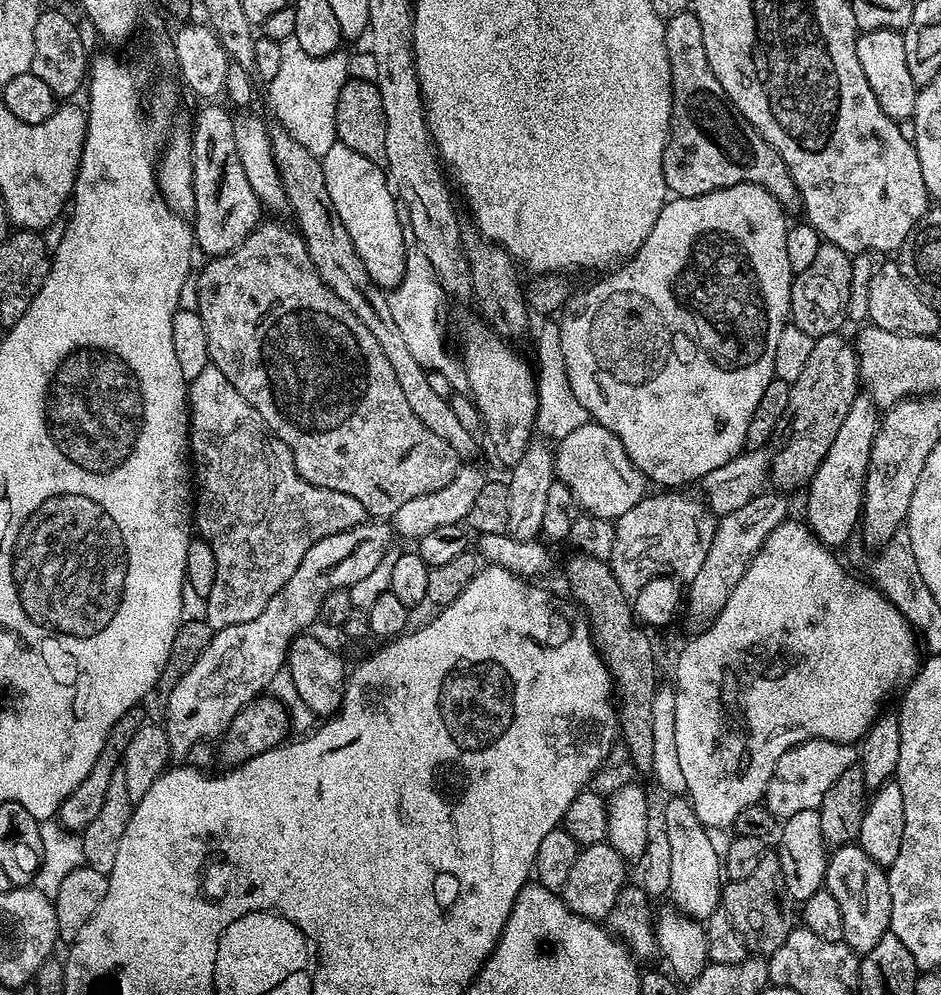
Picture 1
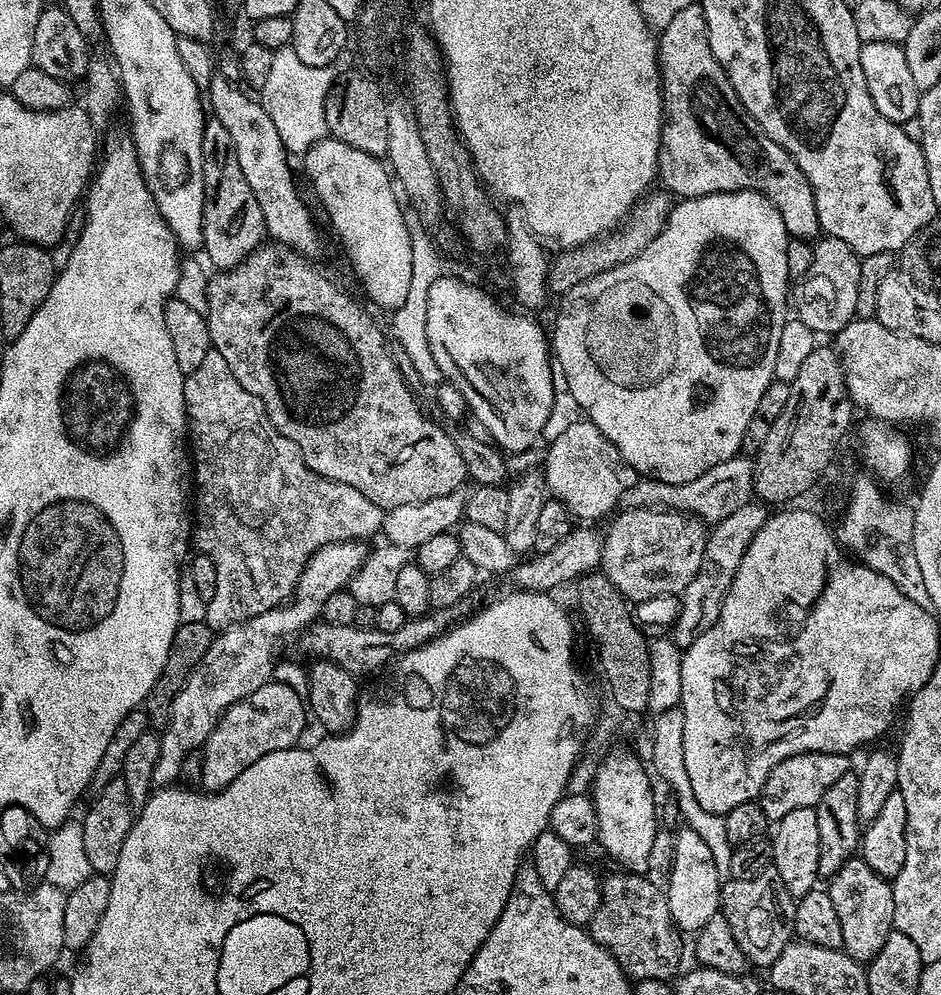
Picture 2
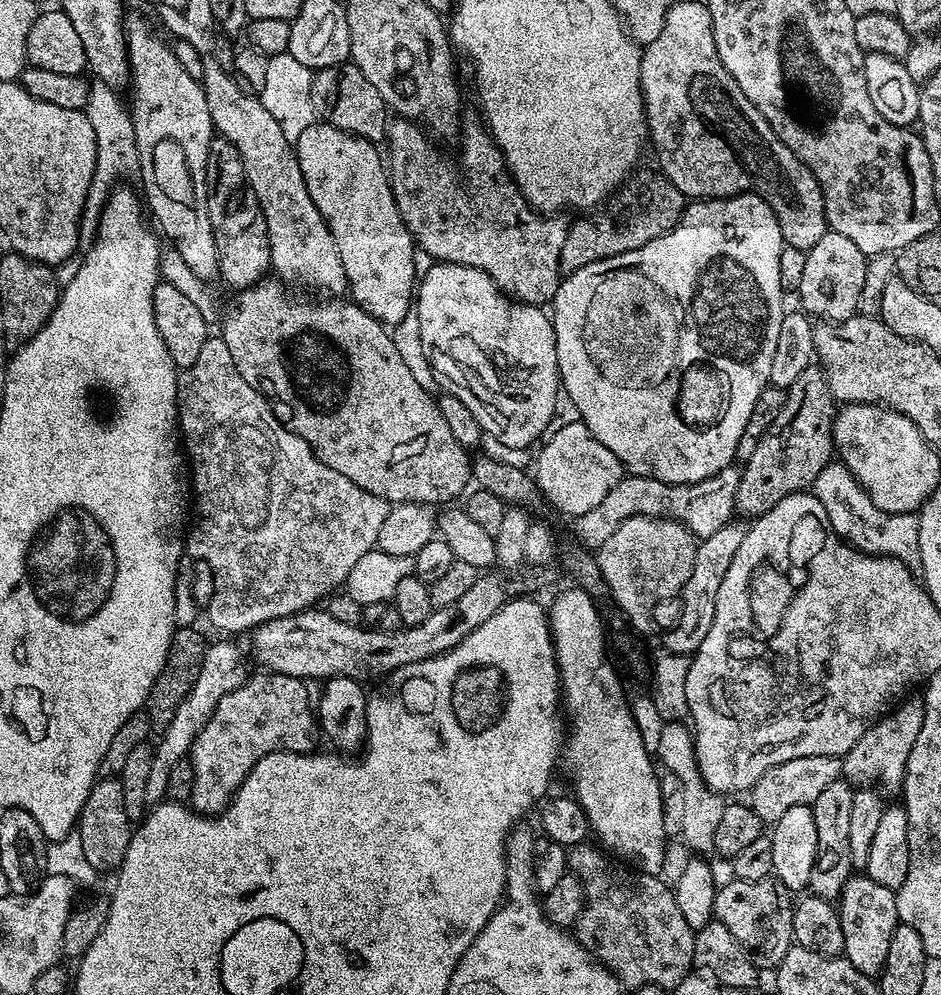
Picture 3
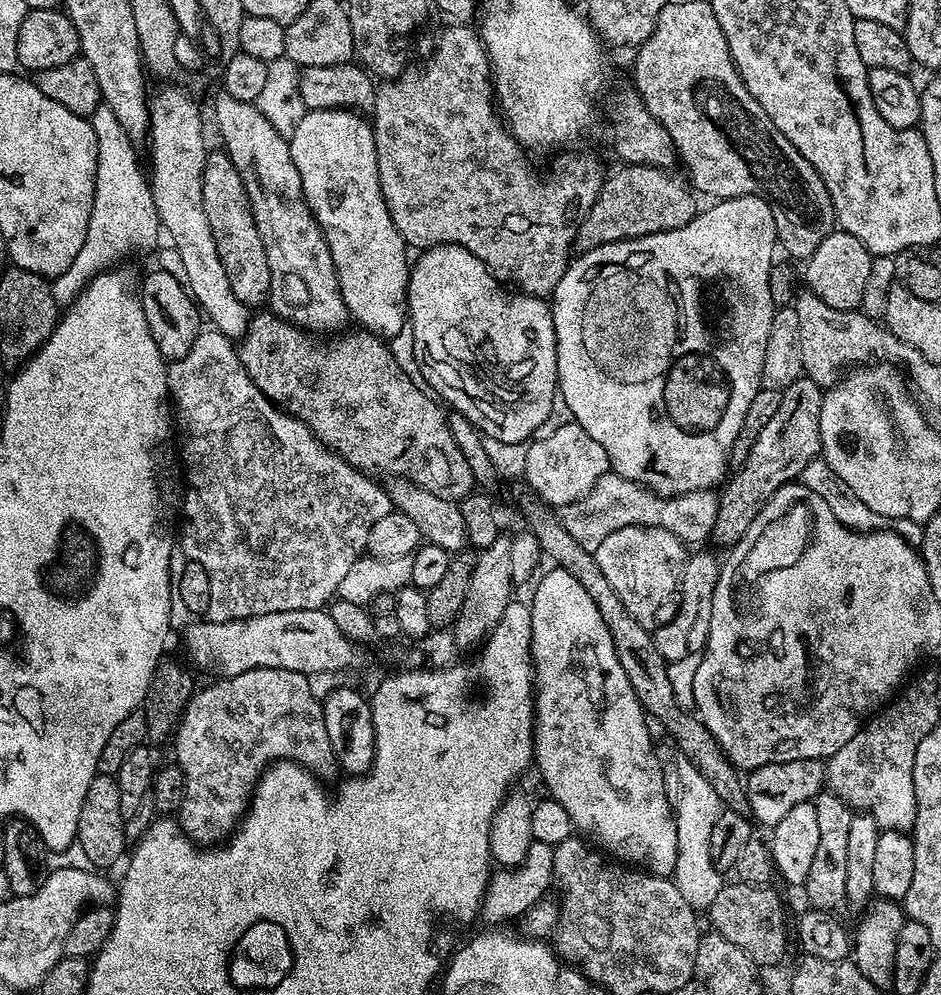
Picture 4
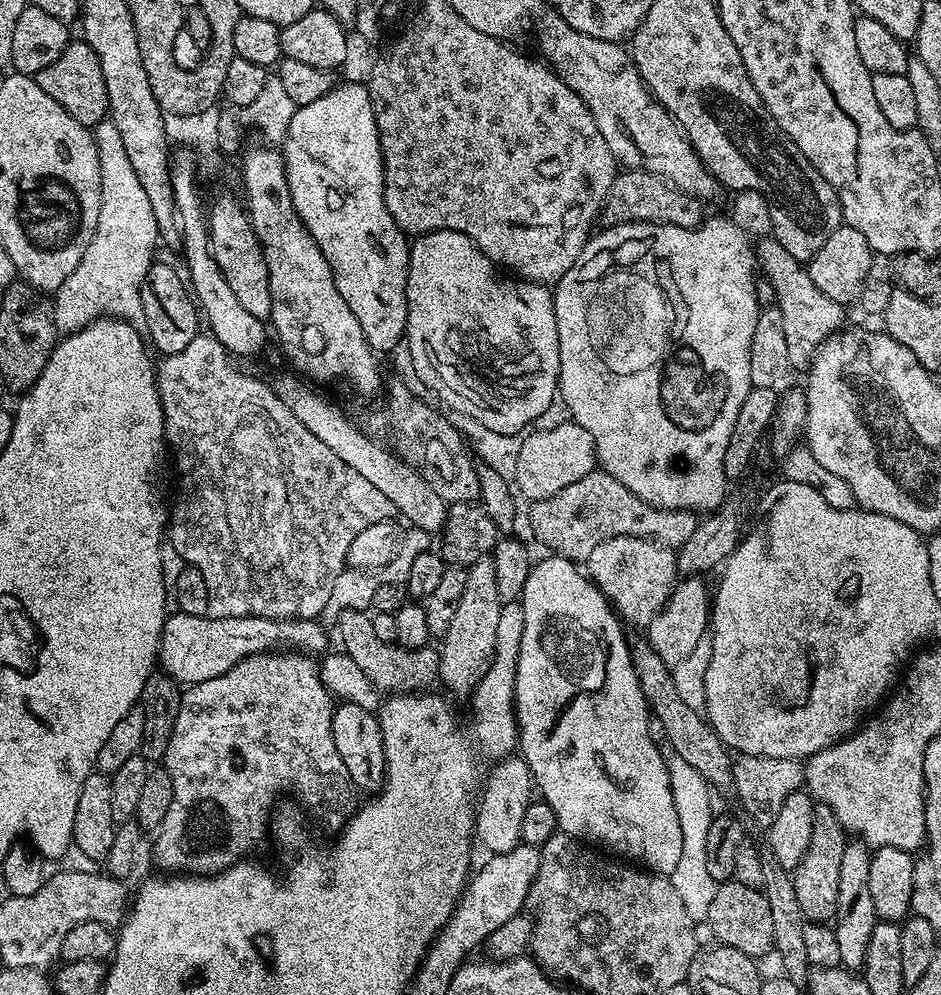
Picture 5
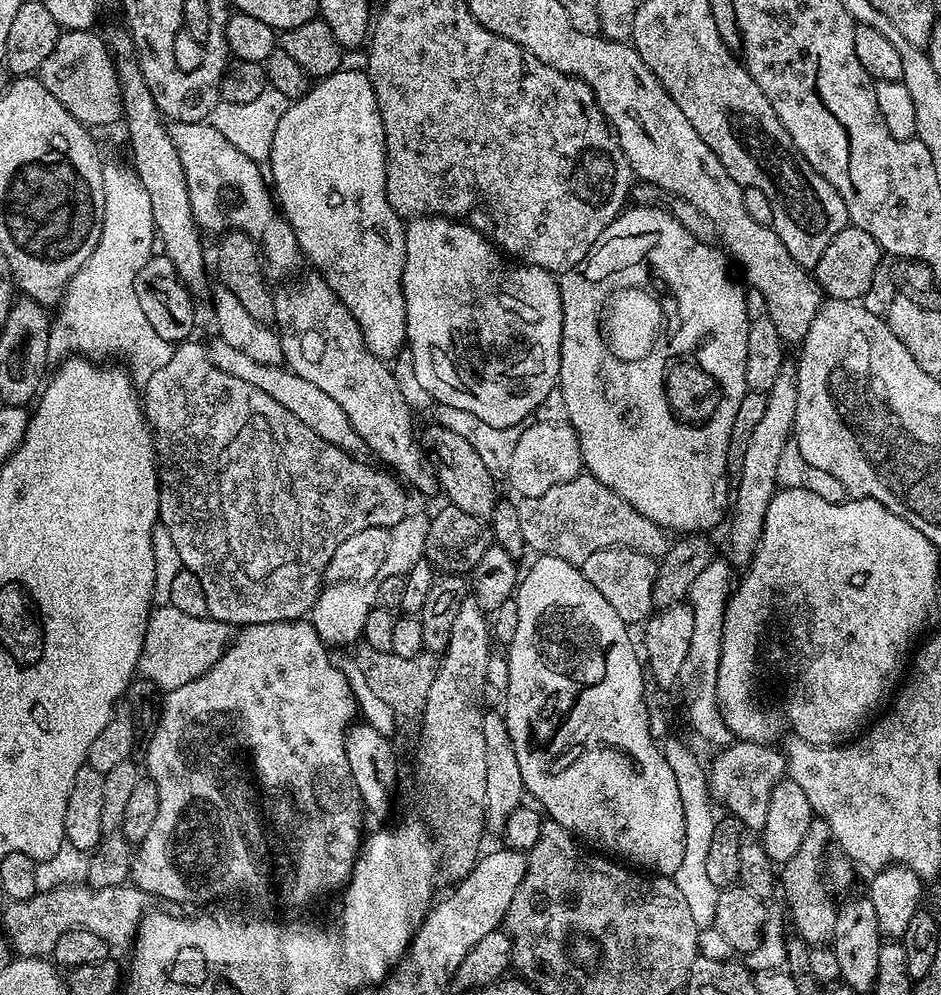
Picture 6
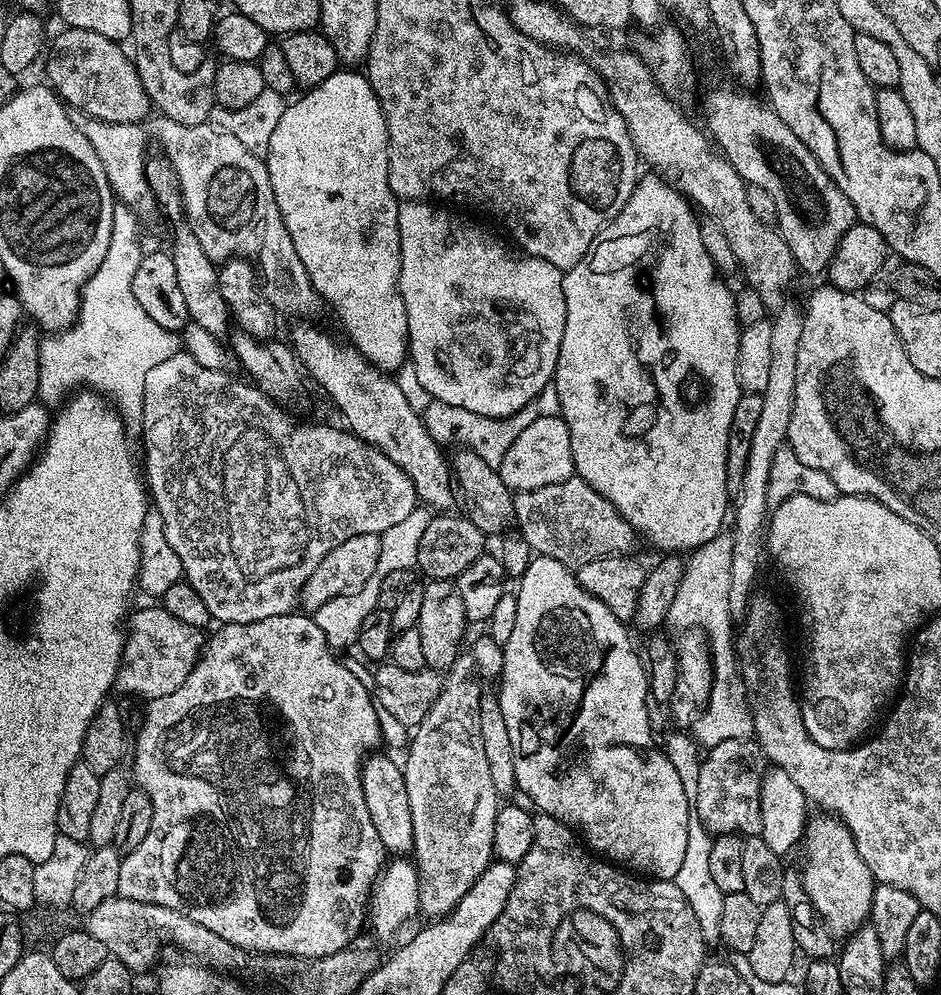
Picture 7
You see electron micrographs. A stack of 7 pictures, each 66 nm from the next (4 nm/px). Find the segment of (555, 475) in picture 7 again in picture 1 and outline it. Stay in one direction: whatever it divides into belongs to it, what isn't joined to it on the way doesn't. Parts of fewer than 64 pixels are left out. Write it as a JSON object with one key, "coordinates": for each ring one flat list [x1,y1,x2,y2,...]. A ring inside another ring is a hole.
{"coordinates":[[595,422,579,426,555,445,554,455,556,480,566,485,577,505,589,516,614,522,646,494,645,476,630,462,622,442,606,426]]}

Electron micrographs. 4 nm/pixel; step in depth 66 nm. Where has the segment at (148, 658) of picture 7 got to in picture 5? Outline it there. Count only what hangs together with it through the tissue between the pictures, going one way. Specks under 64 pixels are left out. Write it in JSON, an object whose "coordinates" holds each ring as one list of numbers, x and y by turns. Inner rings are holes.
{"coordinates":[[176,610,165,619,164,628,160,631,158,664,164,675,172,677,181,686,210,682,210,678,226,674,226,670,238,666,238,662,247,656,270,652,281,646,305,654,317,654,328,644,328,636,320,623,319,619,275,620,261,616,214,618]]}

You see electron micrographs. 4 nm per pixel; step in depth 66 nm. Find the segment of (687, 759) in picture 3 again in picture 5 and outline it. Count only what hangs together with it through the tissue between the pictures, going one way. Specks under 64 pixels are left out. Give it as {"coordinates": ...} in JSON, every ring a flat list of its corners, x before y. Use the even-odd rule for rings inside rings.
{"coordinates":[[674,755,668,759,668,773,671,776,671,793,674,794,675,810,678,813,679,825,682,829,682,855,678,858,678,865,668,877,682,898,682,904,686,912,690,914,694,922,702,922,707,919,710,905,714,902,714,894,718,882,710,877,706,867,706,839,710,830,710,822,714,815,711,786,699,772,689,766,685,760]]}

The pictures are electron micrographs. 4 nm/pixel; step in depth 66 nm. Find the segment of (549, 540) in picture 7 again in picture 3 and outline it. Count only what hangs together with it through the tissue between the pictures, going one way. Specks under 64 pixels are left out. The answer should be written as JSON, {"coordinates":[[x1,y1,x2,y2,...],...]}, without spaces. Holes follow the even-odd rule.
{"coordinates":[[736,466,723,468,718,474,693,484,667,484,645,476,625,475,594,510,586,510,586,514,575,517,576,536,580,539,577,541,589,550,599,550,602,542,606,542,626,518,635,516,665,517,690,530,697,541,705,540,722,530,722,526,733,523,739,481,740,468]]}

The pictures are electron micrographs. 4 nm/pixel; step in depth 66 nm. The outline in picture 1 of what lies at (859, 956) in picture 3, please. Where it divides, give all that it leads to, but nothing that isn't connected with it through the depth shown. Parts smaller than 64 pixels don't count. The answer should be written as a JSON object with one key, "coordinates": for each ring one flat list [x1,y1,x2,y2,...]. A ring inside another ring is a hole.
{"coordinates":[[859,843,844,844,829,855,826,874,824,875,824,888,834,894,834,902,838,902,838,910,842,914,843,943,849,944,857,954,874,950,882,938,890,932,890,882,888,873,866,850,862,850]]}

